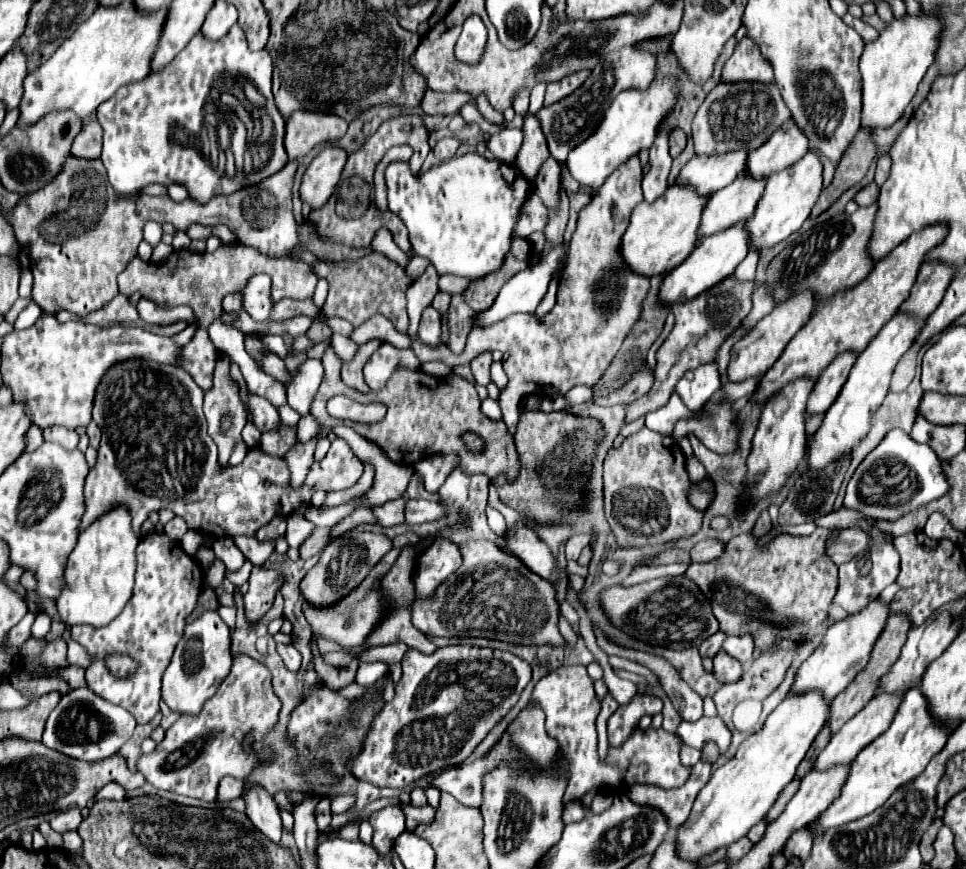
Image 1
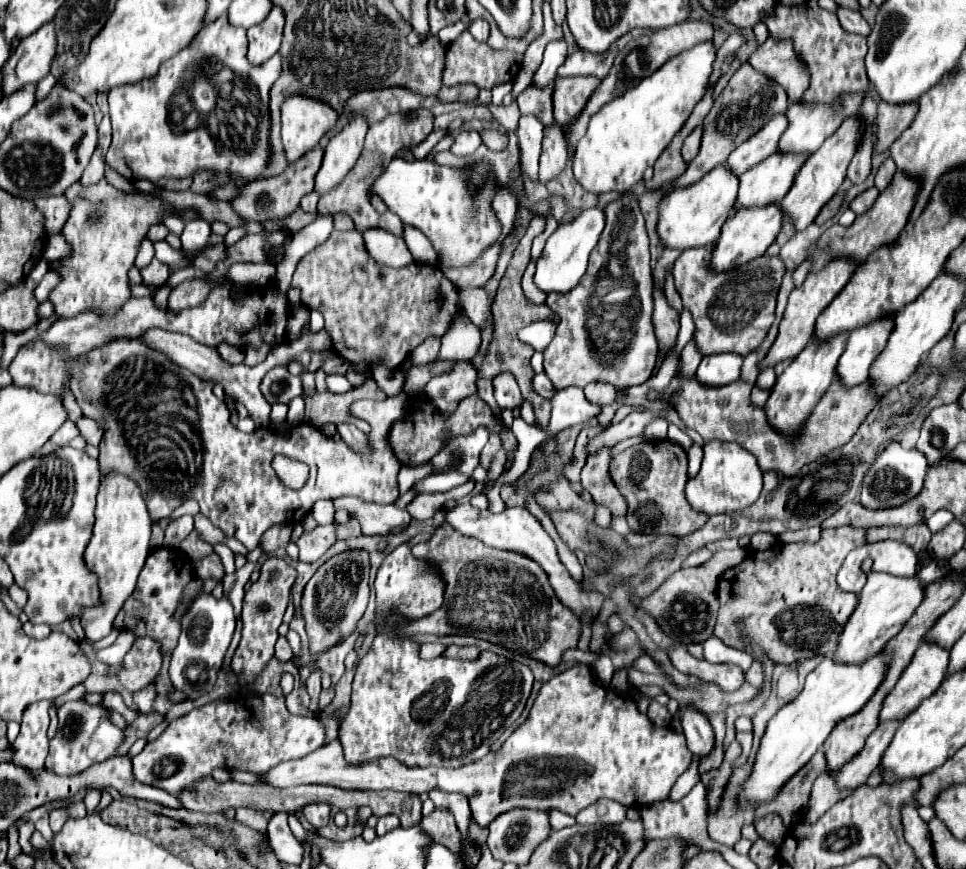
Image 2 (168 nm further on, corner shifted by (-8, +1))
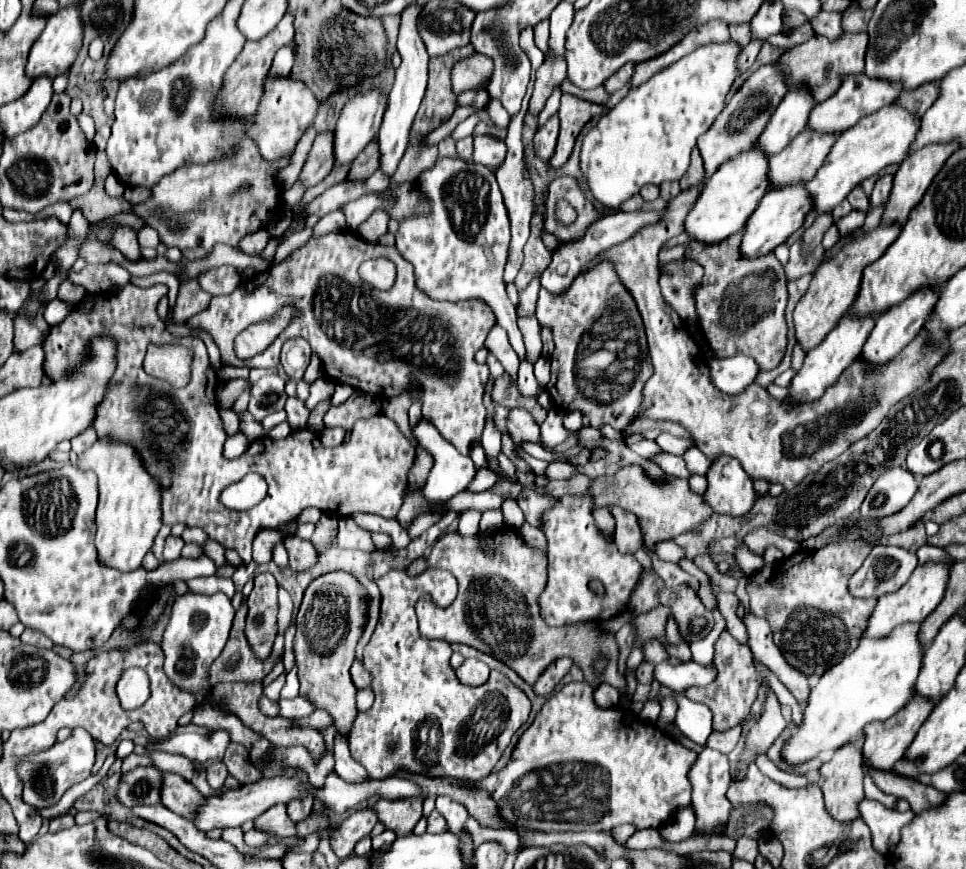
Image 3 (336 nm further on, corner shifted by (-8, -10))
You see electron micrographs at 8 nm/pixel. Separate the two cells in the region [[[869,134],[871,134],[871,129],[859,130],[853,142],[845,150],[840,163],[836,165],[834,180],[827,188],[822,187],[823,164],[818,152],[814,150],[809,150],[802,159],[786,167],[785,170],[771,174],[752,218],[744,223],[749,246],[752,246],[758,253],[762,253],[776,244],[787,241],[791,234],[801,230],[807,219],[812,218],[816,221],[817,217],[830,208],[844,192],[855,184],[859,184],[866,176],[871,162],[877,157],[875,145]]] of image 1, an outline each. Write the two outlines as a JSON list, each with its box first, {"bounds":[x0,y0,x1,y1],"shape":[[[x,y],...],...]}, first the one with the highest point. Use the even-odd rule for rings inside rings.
[{"bounds":[811,129,877,221],"shape":[[[860,129],[853,142],[845,150],[840,163],[836,165],[832,184],[827,188],[823,188],[815,206],[813,206],[811,211],[813,220],[816,221],[817,217],[830,208],[844,192],[855,184],[859,184],[866,176],[868,167],[877,157],[875,145],[869,134],[871,134],[871,129]]]},{"bounds":[744,150,823,253],"shape":[[[809,150],[792,166],[786,167],[777,174],[771,174],[752,218],[744,223],[749,246],[762,253],[776,244],[787,241],[791,234],[801,230],[805,221],[811,218],[813,206],[823,190],[822,166],[818,152]]]}]

